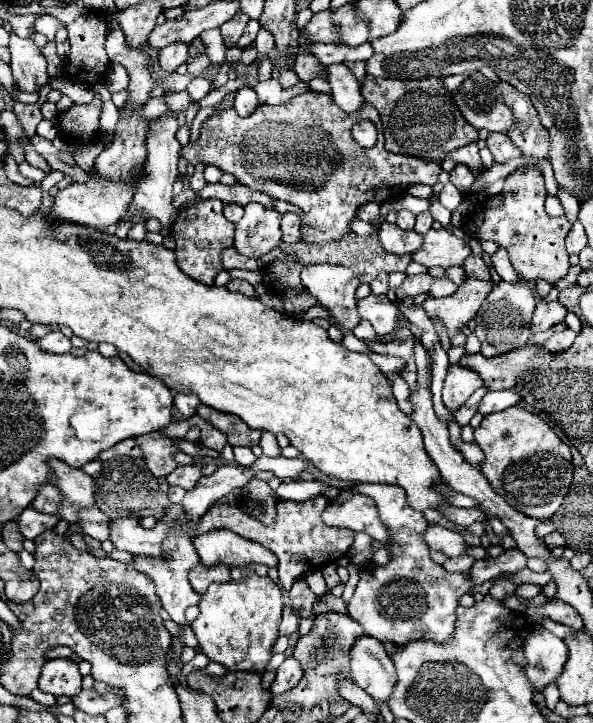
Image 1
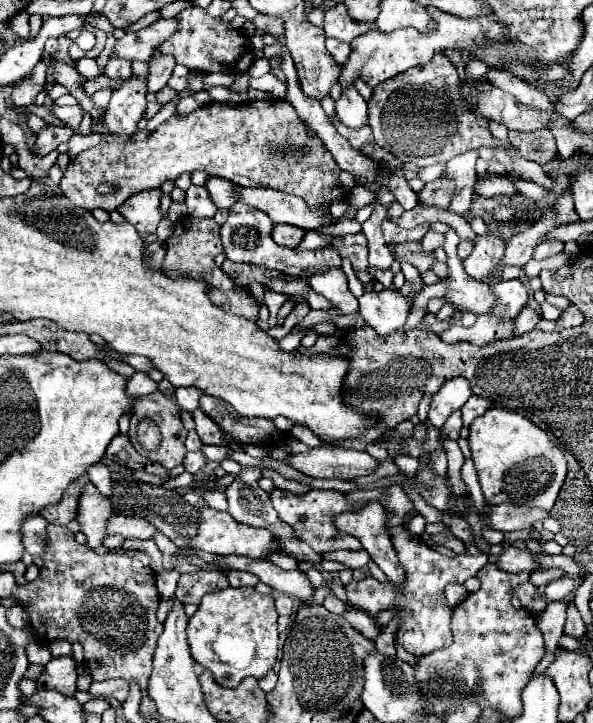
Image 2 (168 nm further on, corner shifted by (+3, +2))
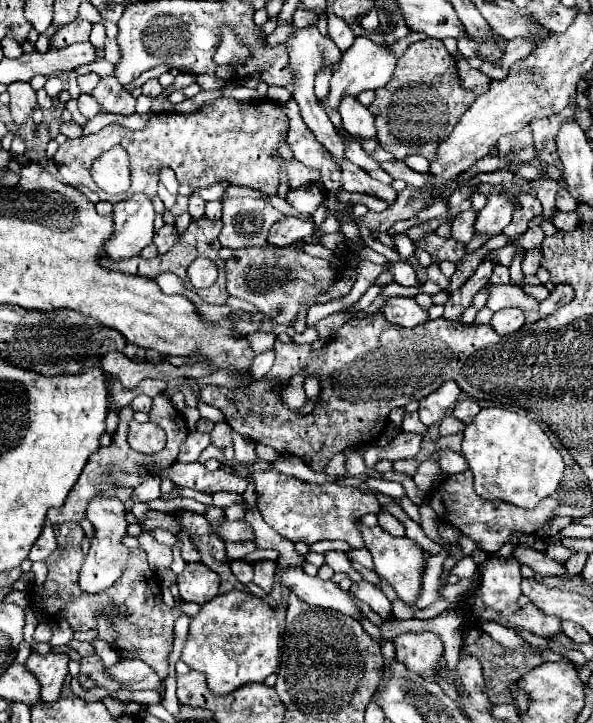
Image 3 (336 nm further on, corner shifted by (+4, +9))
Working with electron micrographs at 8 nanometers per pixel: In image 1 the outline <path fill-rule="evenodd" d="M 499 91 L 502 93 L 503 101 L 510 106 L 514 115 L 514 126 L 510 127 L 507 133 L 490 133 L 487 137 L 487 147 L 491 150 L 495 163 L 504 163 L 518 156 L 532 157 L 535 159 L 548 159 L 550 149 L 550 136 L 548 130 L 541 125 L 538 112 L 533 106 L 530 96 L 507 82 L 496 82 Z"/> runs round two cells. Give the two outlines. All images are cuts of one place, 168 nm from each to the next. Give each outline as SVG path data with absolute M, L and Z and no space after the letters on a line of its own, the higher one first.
M498 81L496 83L502 93L503 101L510 106L514 115L514 126L510 127L506 134L525 157L548 159L549 132L541 125L530 96L516 90L507 82Z
M490 133L486 143L495 163L504 163L522 156L521 150L513 144L506 133Z

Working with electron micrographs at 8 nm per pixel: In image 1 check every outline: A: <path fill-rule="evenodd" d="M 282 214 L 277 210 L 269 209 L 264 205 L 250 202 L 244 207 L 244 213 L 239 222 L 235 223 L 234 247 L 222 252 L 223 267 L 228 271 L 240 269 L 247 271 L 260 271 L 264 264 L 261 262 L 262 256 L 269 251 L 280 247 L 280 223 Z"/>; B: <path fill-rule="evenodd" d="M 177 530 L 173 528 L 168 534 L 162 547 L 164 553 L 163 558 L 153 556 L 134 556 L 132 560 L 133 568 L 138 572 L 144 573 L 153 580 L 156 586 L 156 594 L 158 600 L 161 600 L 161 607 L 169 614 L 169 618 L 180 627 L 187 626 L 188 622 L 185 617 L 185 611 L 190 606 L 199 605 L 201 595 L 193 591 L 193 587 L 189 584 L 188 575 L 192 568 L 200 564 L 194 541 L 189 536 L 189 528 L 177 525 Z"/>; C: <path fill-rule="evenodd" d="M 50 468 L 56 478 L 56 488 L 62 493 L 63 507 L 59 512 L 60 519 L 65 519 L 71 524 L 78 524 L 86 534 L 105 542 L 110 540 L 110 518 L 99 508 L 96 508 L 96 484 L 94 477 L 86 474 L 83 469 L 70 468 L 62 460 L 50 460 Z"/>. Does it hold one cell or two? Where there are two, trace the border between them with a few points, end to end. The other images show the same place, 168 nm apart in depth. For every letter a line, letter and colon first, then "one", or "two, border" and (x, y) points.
A: two, border (234, 247), (236, 251), (243, 255), (260, 259)
B: one
C: two, border (95, 507), (81, 509), (78, 512), (78, 523)

